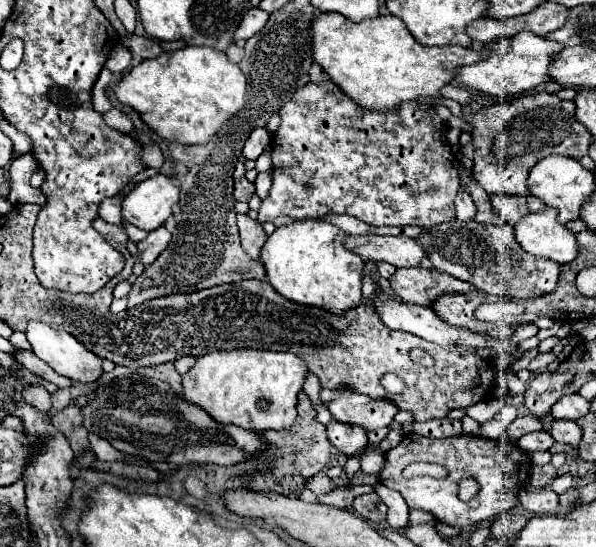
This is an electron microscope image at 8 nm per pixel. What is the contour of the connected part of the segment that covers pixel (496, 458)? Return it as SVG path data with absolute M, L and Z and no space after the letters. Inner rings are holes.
M405 434L403 440L385 454L385 464L379 472L379 480L387 488L401 492L409 508L431 512L439 522L447 522L451 526L471 528L473 524L479 524L483 520L495 520L501 512L511 510L513 506L519 504L517 492L521 484L527 480L525 466L529 466L529 456L521 452L515 444L509 444L505 440L487 440L487 438L465 436L465 434L443 439L427 438L419 434ZM411 462L441 464L449 470L449 478L443 482L437 482L427 476L403 478L401 472ZM465 476L473 476L481 484L481 490L469 502L461 502L457 498L457 484ZM507 480L513 480L513 488L509 490L505 490Z

